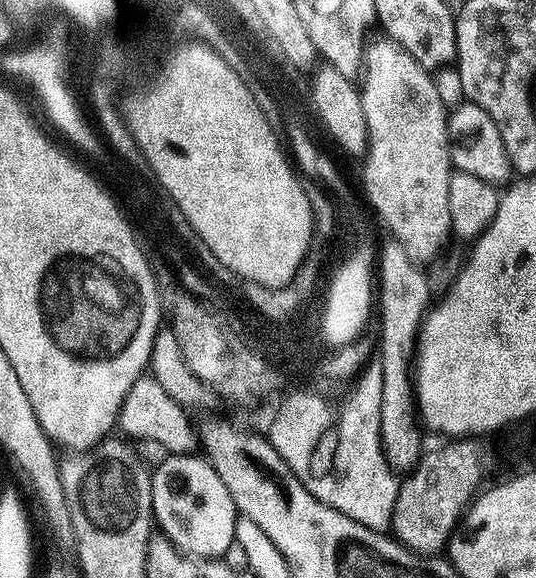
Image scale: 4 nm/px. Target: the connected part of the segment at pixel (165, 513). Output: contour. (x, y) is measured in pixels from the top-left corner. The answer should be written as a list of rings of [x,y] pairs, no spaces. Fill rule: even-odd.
[[[198,453],[168,454],[161,465],[151,470],[151,512],[158,529],[159,526],[163,529],[160,530],[162,537],[168,538],[184,555],[222,559],[231,542],[235,541],[237,511],[233,504],[233,496],[229,496],[229,488],[221,484],[221,476],[217,476],[211,463]]]

